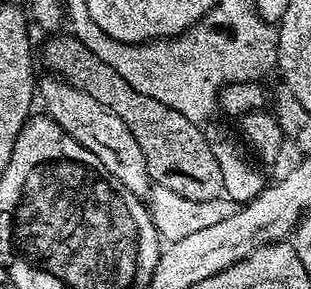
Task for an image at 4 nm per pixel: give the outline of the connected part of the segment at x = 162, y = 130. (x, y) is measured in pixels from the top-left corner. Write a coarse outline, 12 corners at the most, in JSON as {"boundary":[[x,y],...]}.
{"boundary":[[49,36],[55,76],[138,139],[151,184],[224,192],[204,130],[134,91],[77,37]]}

